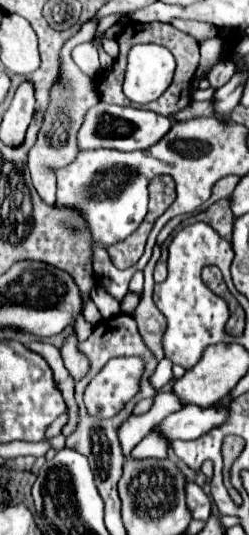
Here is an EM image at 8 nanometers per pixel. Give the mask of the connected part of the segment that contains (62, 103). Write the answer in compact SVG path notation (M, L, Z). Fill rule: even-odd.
M97 19L87 21L79 33L75 37L71 37L61 53L61 63L63 63L63 79L61 83L57 83L51 89L51 103L49 109L45 113L45 123L37 135L37 143L33 145L31 153L29 153L29 173L31 173L31 181L39 193L39 197L47 203L53 205L55 203L55 185L57 185L57 169L69 165L77 155L79 155L79 147L77 147L77 131L81 129L81 123L85 121L87 111L99 103L99 93L95 91L95 81L91 81L86 74L74 63L71 57L71 50L75 45L83 43L83 41L91 41L95 37L97 31Z

